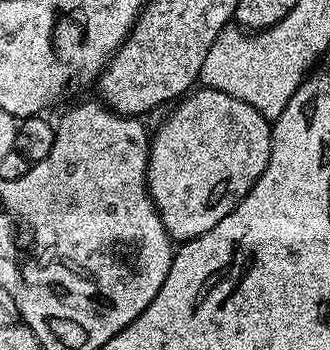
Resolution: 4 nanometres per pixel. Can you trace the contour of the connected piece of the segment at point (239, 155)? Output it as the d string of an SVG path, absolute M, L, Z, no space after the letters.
M200 86L184 95L168 111L171 112L168 113L167 120L156 131L154 128L149 139L151 152L147 155L147 188L151 194L151 199L155 202L155 207L159 210L159 216L168 235L171 236L172 240L186 241L209 233L209 229L213 229L213 225L217 225L217 221L221 221L221 217L228 215L247 196L251 186L261 177L261 173L265 173L265 165L269 161L269 149L271 148L271 123L260 111L253 109L253 105L249 105L229 93L221 93L217 89L205 86Z

